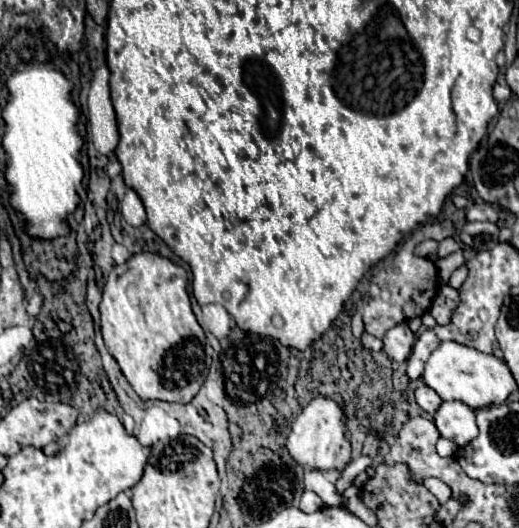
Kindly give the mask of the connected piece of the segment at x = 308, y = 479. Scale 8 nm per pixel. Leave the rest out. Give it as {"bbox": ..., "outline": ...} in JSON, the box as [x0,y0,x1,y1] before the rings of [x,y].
{"bbox":[305,468,343,508],"outline":[[[313,468],[305,470],[305,490],[319,494],[323,504],[329,508],[343,506],[343,498],[337,494],[333,482],[327,478],[327,474],[323,474],[319,470],[313,470]]]}

